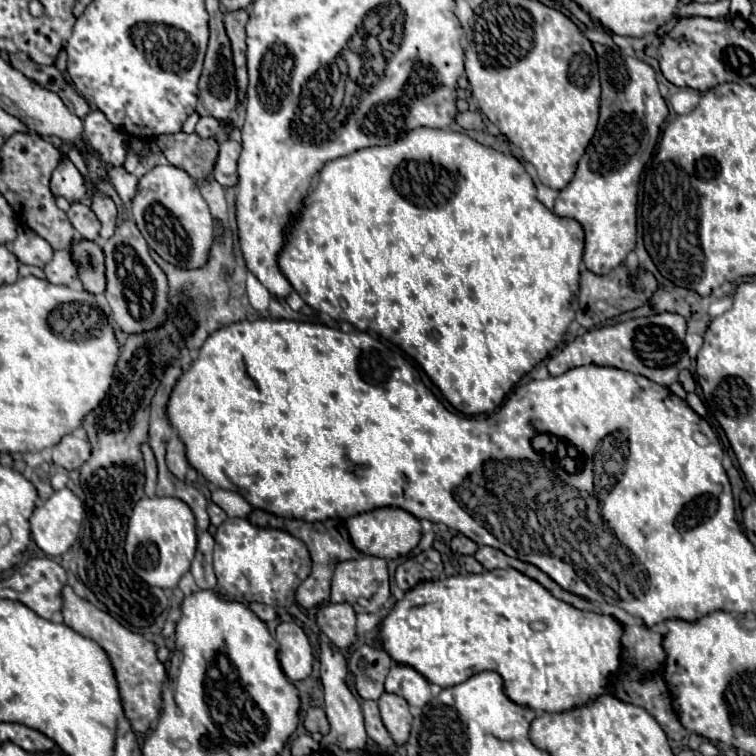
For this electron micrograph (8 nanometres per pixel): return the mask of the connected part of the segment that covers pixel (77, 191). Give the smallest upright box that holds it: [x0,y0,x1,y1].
[51,157,85,203]

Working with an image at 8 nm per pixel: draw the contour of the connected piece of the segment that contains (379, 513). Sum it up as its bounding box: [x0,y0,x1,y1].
[347,507,421,559]

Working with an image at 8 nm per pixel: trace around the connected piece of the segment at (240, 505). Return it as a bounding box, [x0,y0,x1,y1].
[211,489,253,517]

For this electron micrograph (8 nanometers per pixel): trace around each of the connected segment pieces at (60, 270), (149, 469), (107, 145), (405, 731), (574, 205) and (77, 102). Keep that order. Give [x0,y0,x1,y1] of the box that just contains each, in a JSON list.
[[43,251,77,285],[141,443,157,497],[85,111,127,165],[377,693,413,747],[553,43,668,275],[59,85,91,119]]

